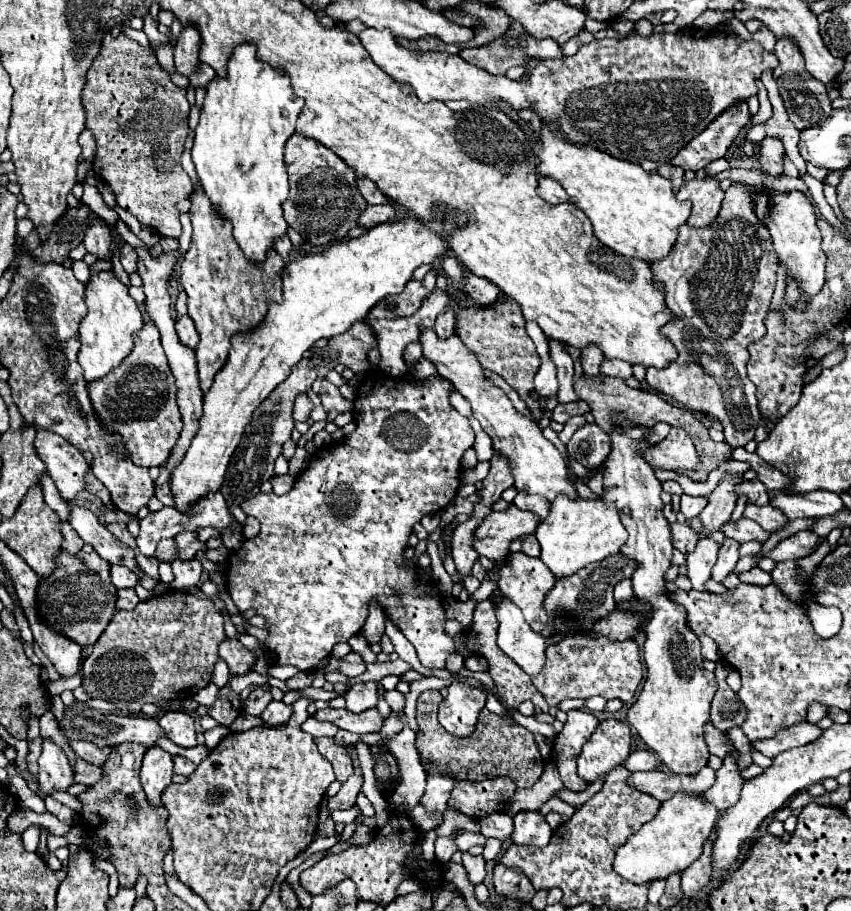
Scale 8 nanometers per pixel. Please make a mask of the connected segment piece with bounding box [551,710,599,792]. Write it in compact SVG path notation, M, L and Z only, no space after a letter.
M571 710L567 712L567 724L553 740L553 750L551 750L553 762L559 770L559 776L565 788L573 792L581 792L587 788L583 778L579 778L577 774L575 760L581 752L581 746L591 738L597 724L599 720L593 714L583 710Z

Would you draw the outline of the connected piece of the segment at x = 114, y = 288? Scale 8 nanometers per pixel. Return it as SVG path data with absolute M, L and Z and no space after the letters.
M97 272L91 274L89 282L85 284L85 304L87 314L81 318L79 326L79 340L81 350L77 362L83 368L83 376L87 382L97 380L109 374L115 366L121 364L133 350L133 334L143 326L143 316L129 296L129 288L117 280L115 272Z

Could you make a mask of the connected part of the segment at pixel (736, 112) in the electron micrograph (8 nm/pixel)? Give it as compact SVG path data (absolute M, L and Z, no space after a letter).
M735 104L725 110L713 124L709 124L693 142L679 150L673 158L673 166L681 166L683 170L701 170L709 162L719 160L725 156L727 148L735 140L735 136L749 124L749 110L747 104Z

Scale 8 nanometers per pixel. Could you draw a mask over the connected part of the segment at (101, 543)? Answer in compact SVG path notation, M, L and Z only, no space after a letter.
M69 506L71 510L71 518L69 524L79 532L79 536L91 544L95 548L95 552L107 560L109 564L121 564L125 568L129 568L133 574L137 574L137 578L143 578L143 572L139 570L139 564L135 560L135 552L125 546L123 542L119 542L117 538L113 538L113 534L101 526L95 518L95 514L87 508L81 506Z

